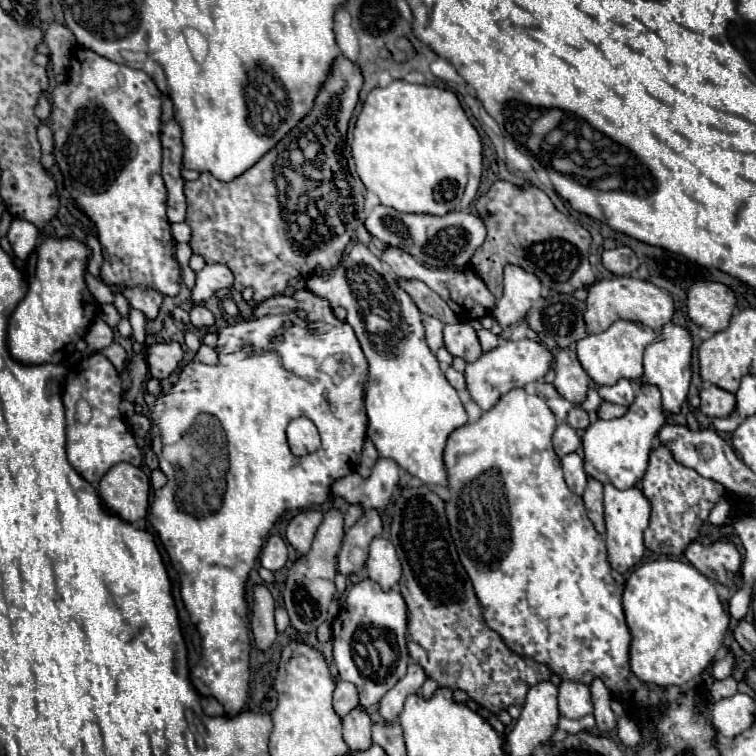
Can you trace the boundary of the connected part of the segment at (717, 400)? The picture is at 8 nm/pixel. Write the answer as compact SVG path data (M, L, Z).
M707 384L701 390L701 406L699 410L705 416L711 418L721 418L721 416L729 416L735 410L735 394L725 392L713 384Z

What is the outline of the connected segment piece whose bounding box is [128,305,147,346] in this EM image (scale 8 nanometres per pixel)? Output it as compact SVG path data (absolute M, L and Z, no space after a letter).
M131 305L129 311L129 321L133 329L134 339L141 345L145 345L147 321L144 314L137 312Z

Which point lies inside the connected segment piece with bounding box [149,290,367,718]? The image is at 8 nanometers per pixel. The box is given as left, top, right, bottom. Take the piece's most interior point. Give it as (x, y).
(254, 397)

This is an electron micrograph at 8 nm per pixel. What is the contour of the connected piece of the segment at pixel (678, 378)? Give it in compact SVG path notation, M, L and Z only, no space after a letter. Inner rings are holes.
M667 324L663 330L663 340L657 344L651 344L645 350L643 356L643 376L641 376L641 384L655 384L661 392L661 406L665 414L679 414L683 402L687 400L687 392L689 392L689 382L691 382L691 350L693 350L693 342L691 342L691 334L689 330L677 326L677 324Z

